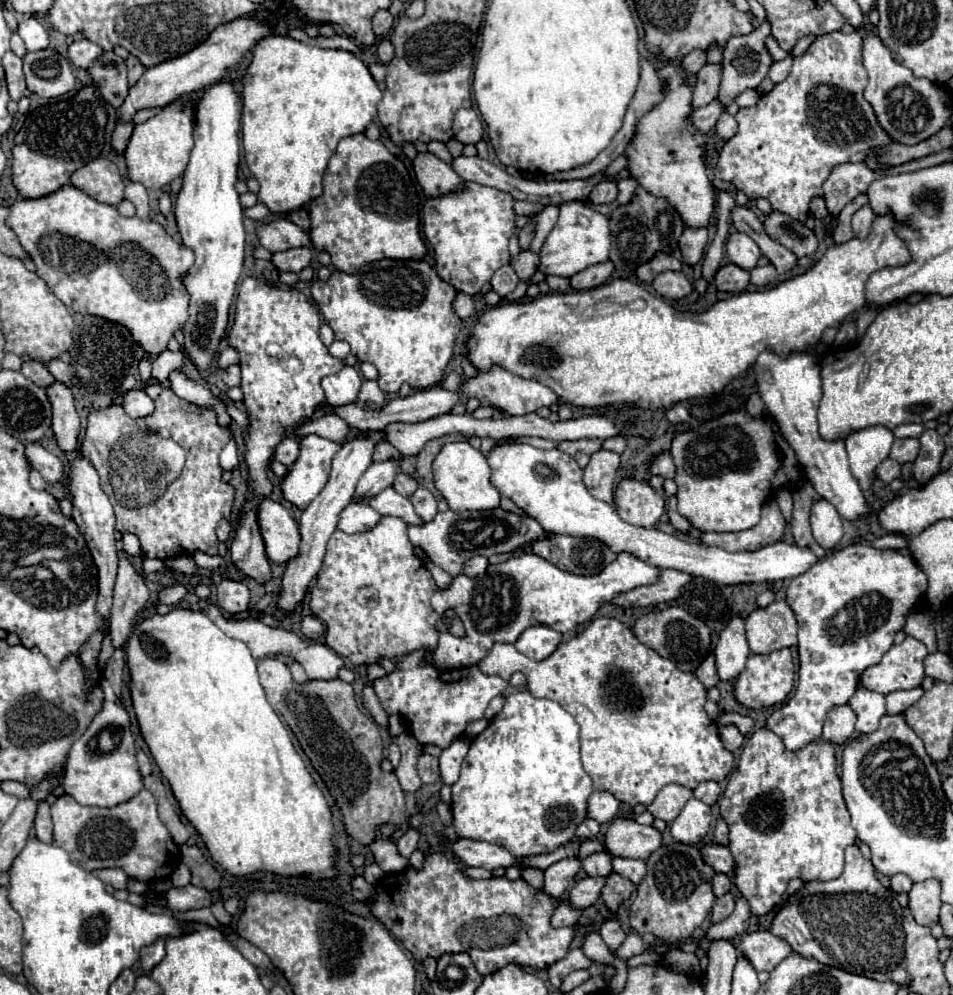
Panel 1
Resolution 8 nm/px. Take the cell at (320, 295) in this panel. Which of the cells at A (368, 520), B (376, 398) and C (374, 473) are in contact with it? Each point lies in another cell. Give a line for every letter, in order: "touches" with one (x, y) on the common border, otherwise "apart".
A: apart
B: touches (380, 387)
C: apart

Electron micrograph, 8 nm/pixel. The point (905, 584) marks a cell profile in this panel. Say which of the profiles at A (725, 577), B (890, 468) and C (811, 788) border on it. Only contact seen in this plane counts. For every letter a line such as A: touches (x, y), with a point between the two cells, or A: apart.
A: touches (802, 573)
B: apart
C: touches (784, 744)

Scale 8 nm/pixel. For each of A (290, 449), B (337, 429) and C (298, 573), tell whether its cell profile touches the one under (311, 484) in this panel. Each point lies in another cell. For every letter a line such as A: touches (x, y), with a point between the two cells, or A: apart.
A: touches (296, 457)
B: touches (323, 437)
C: touches (326, 481)

